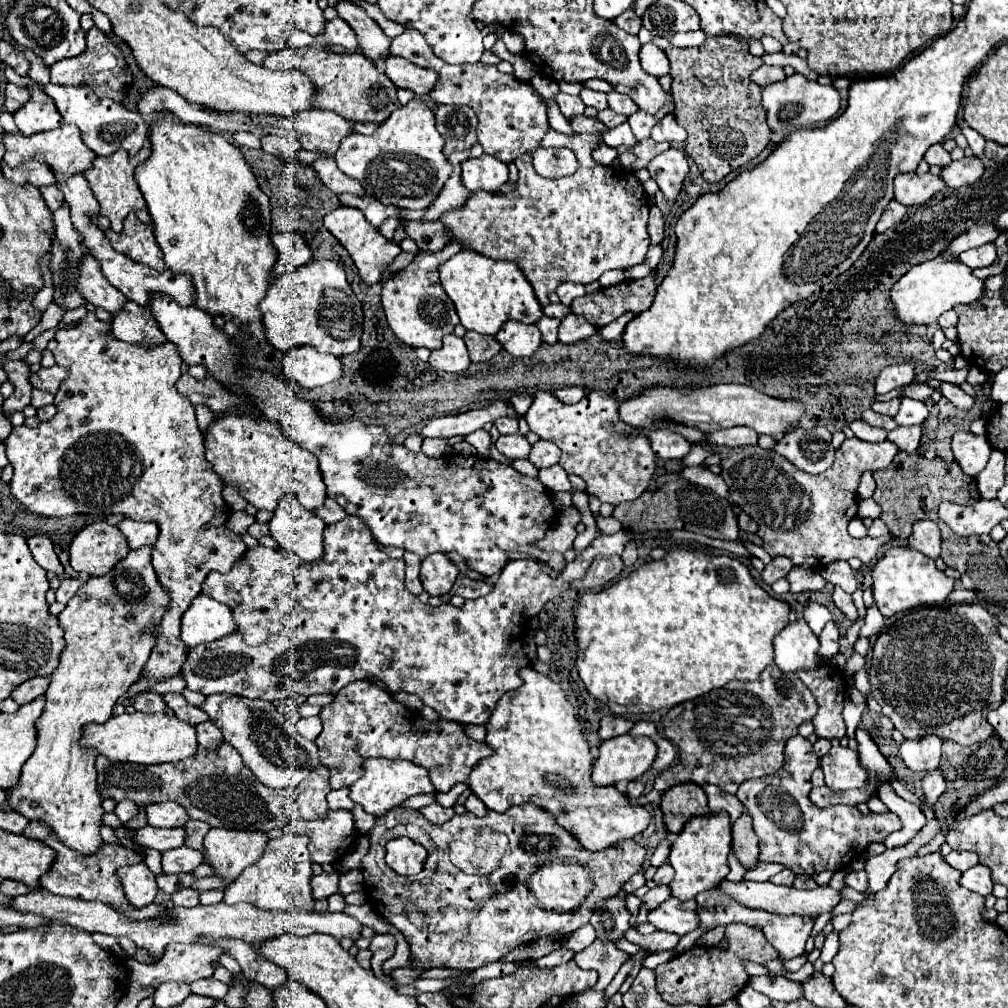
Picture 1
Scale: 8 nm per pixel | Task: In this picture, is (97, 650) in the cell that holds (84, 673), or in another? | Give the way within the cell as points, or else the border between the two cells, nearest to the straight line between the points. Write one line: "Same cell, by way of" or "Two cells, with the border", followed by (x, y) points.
Same cell, by way of (88, 660)

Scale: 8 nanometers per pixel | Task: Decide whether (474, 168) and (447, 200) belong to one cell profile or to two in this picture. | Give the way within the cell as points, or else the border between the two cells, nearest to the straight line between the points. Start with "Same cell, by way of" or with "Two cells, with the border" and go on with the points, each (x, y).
Two cells, with the border (471, 192), (464, 187), (461, 180), (461, 164), (468, 159), (478, 158), (485, 154)

